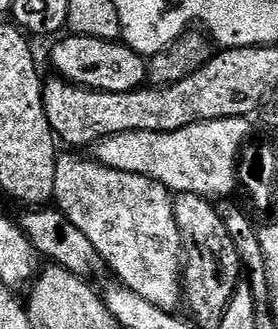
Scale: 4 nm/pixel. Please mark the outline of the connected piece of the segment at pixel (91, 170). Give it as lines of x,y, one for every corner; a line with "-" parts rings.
77,152
65,153
58,157
55,168
53,202
56,209
63,211
67,220
71,220
71,224
75,224
75,228
79,228
79,232
95,244
95,250
105,261
106,267
117,273
114,274
116,281
143,296
143,300
151,300
151,304
164,310
176,311
176,306
180,307
183,302
183,243
175,224
174,195
154,178
113,170
92,157
80,158

